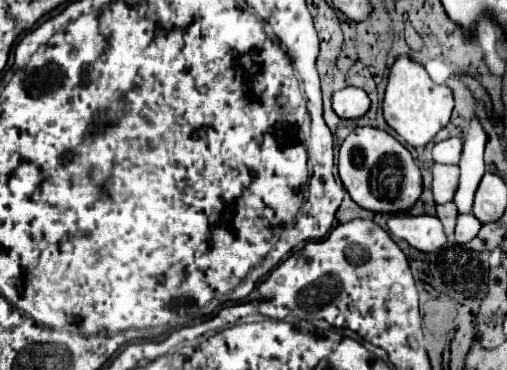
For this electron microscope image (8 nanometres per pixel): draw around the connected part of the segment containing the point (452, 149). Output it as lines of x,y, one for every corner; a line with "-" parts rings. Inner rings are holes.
448,138
444,142
438,142
432,150
434,162
440,164
458,164
460,162
460,150
462,150
462,140
460,138

